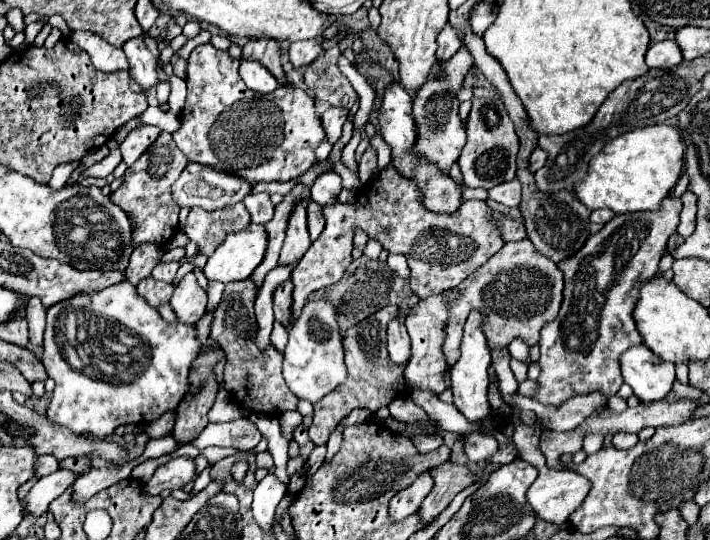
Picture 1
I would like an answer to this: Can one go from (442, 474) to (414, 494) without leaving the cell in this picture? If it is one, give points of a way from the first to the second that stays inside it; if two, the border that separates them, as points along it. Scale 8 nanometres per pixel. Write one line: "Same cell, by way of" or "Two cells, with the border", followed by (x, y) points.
Two cells, with the border (418, 513), (421, 503), (423, 503), (425, 497), (433, 489), (434, 481), (429, 472)

